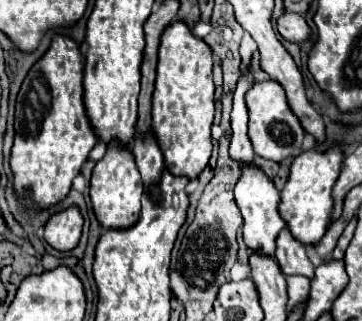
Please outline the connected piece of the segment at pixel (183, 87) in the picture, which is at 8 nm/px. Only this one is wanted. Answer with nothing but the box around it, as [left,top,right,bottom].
[153,19,213,177]

